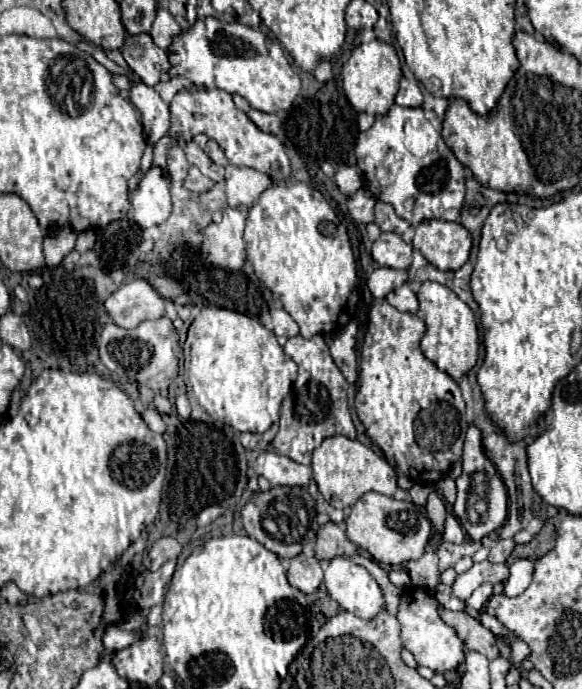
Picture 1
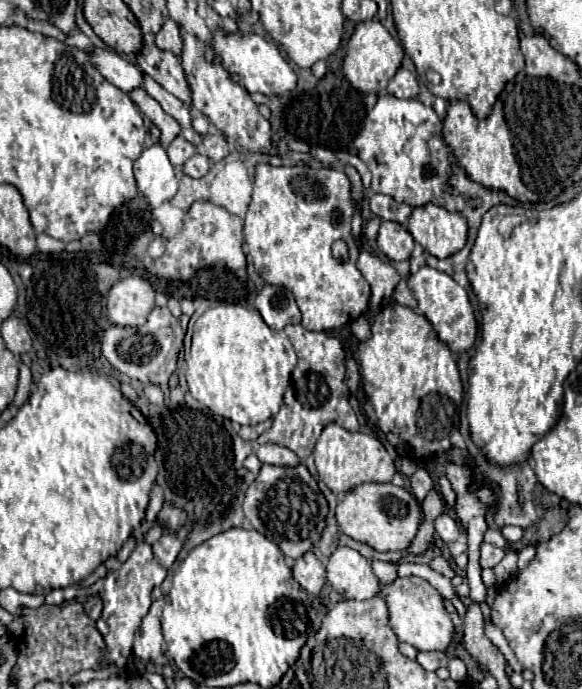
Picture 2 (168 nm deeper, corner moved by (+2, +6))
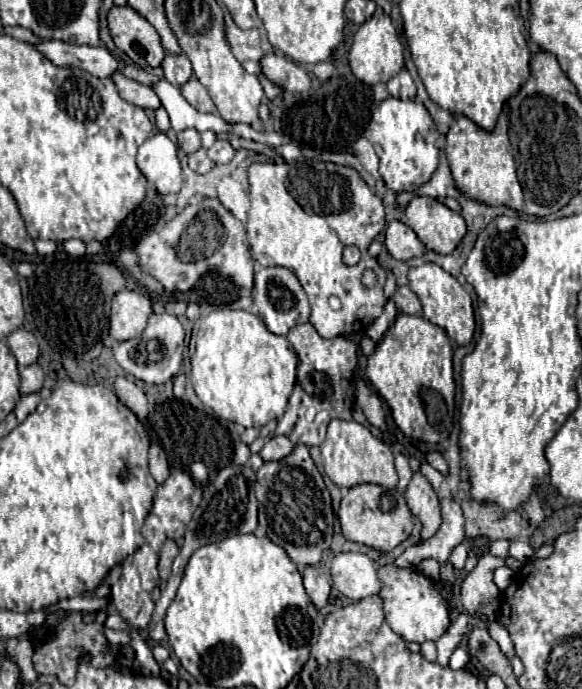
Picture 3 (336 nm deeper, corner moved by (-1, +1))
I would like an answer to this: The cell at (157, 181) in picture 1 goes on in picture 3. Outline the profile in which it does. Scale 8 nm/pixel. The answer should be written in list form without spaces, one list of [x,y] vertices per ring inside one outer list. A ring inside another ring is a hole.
[[[155,133],[139,147],[137,165],[147,181],[155,185],[157,193],[179,193],[183,175],[177,159],[177,147],[165,133]]]

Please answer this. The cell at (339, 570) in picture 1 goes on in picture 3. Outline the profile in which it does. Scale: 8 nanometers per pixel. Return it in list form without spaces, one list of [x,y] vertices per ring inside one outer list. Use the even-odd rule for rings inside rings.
[[[339,553],[331,561],[333,587],[345,597],[359,601],[381,591],[373,561],[365,553]]]

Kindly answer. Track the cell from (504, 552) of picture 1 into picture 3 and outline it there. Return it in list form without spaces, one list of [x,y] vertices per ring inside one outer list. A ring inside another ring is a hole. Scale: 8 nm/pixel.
[[[485,553],[479,557],[477,567],[465,577],[463,589],[461,589],[461,605],[469,615],[483,613],[491,621],[497,619],[497,597],[499,589],[493,585],[493,571],[497,567],[503,567],[505,559]]]

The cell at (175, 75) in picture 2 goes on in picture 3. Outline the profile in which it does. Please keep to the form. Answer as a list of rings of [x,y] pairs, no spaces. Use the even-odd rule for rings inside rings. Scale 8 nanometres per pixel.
[[[191,77],[191,81],[187,81],[187,85],[177,85],[177,89],[181,91],[181,95],[201,113],[217,113],[207,89],[195,79]]]

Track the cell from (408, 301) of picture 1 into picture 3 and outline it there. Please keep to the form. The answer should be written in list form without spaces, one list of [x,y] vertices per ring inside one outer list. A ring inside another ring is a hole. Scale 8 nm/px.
[[[397,287],[395,295],[391,299],[395,301],[395,305],[401,313],[407,313],[407,315],[421,315],[423,313],[417,295],[409,287]]]

